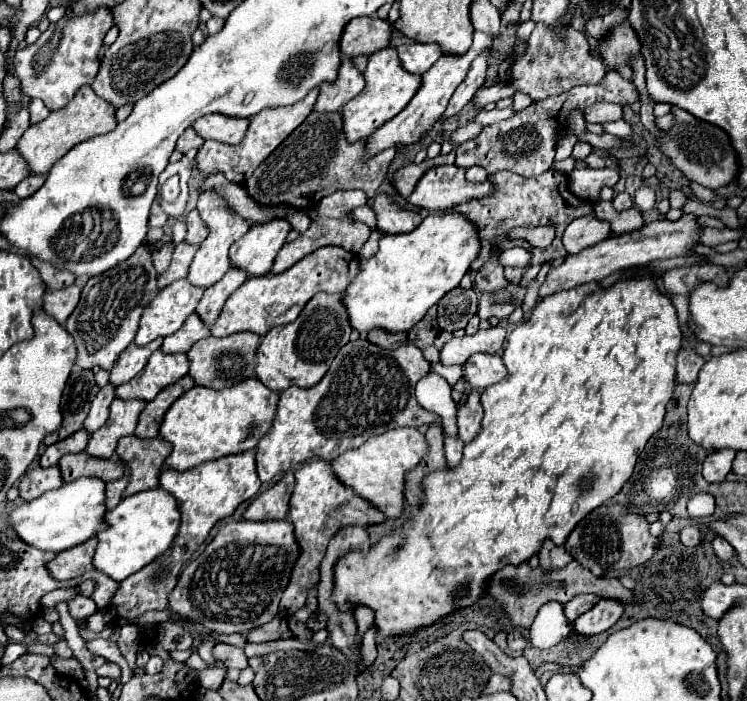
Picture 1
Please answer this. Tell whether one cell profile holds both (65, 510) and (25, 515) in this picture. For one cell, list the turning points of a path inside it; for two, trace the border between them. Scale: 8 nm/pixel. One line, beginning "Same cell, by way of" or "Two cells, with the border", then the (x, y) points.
Same cell, by way of (45, 511)

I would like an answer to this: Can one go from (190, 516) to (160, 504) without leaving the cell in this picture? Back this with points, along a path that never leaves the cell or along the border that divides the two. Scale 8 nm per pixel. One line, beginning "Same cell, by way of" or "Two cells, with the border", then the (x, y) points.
Two cells, with the border (154, 561), (161, 553), (170, 549), (171, 543), (174, 541), (175, 535), (179, 530), (179, 525), (181, 525), (181, 512), (175, 498), (159, 486)

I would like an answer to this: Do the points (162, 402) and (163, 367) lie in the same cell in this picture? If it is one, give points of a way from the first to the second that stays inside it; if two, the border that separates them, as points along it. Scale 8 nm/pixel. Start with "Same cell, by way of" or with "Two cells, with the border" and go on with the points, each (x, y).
Two cells, with the border (146, 402), (153, 401), (159, 394), (159, 391), (169, 387), (169, 385), (174, 385), (188, 374)

